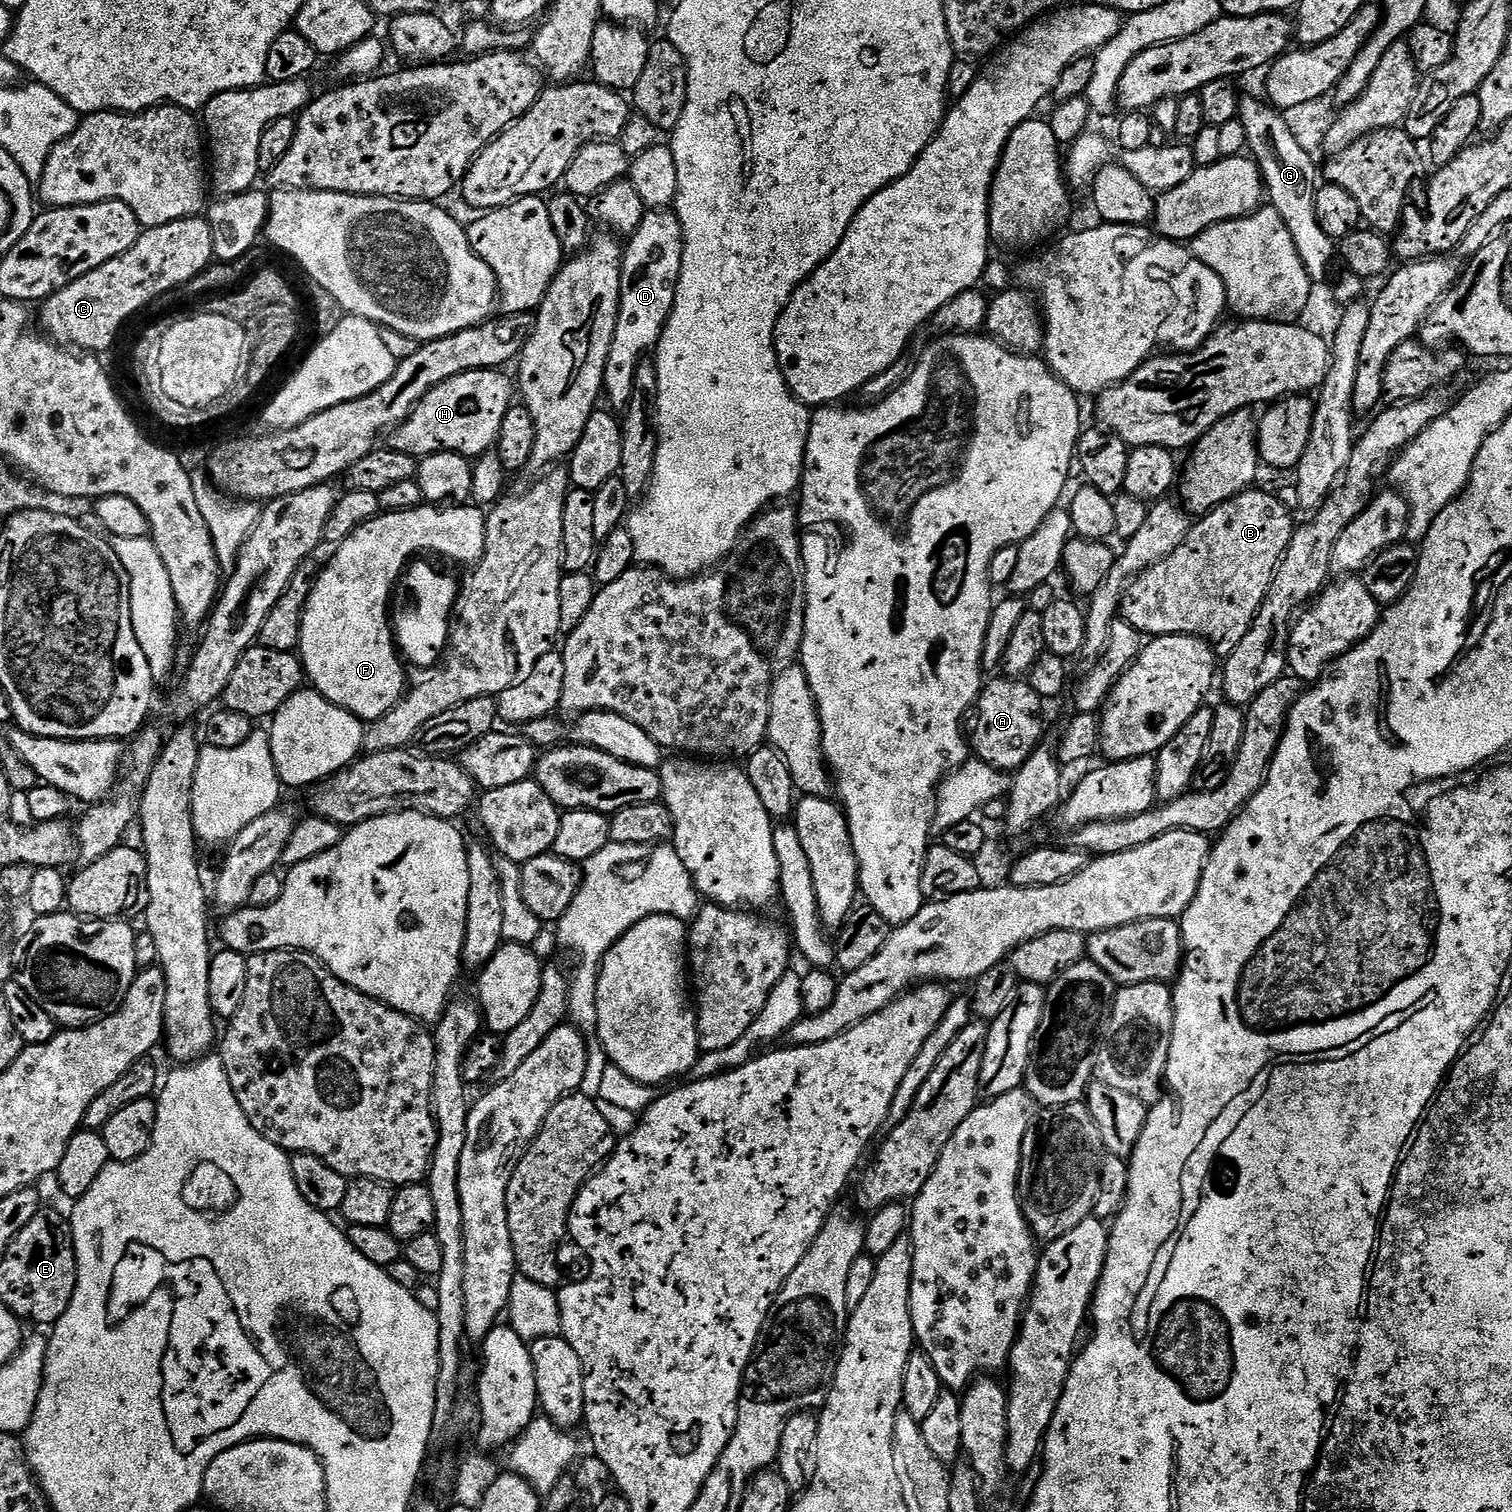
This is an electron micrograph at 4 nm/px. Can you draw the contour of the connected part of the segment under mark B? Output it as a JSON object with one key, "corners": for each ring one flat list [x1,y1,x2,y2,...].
{"corners":[[1249,490,1222,502,1203,513,1191,525,1186,538,1166,558,1159,560,1145,572,1137,574,1120,598,1119,615,1134,630,1148,638,1158,636,1195,636,1207,642,1217,657,1226,658,1246,638,1262,602,1272,585,1280,559,1290,546,1294,531,1288,508,1268,492]]}

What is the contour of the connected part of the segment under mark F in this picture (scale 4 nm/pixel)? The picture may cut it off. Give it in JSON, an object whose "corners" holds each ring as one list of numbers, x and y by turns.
{"corners":[[421,506,401,512,384,512,358,526,358,530,333,551,336,553,329,558,328,564,326,560,321,567,304,607,298,655,304,665,307,683,332,704,345,708,362,722,382,718,382,714,389,712,406,691,405,665,398,655,390,627,390,601,406,565,413,558,428,554,424,552,433,552,456,564,475,566,485,550,486,516,476,506]]}

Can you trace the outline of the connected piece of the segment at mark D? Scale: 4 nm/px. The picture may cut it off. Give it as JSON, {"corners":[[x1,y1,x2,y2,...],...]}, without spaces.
{"corners":[[645,211,642,222,633,236,627,237,620,261,620,309,610,354,604,367,603,395,616,410,627,408,634,394,634,374,653,351,674,306,676,283,682,270,684,231,675,211]]}

